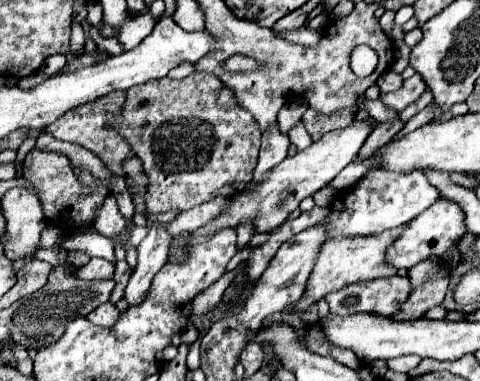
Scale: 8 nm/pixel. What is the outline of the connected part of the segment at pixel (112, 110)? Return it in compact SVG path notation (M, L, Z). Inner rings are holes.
M113 91L111 95L105 95L105 97L99 97L87 105L81 105L73 111L67 111L67 115L59 117L55 123L51 123L51 127L47 127L45 131L51 133L53 137L57 137L59 141L71 141L71 143L77 143L89 151L93 151L105 165L107 169L111 169L113 173L117 175L125 175L123 173L123 161L133 157L133 151L131 147L119 137L115 135L115 131L109 127L109 121L113 115L119 115L121 107L123 107L123 101L125 101L125 93L123 91Z

